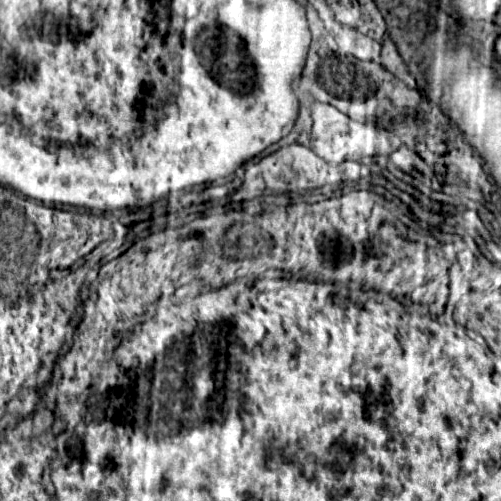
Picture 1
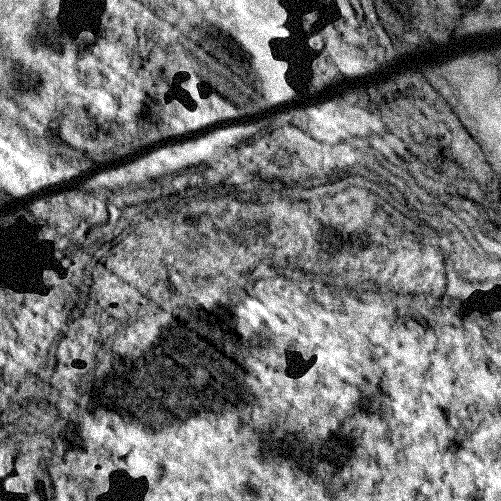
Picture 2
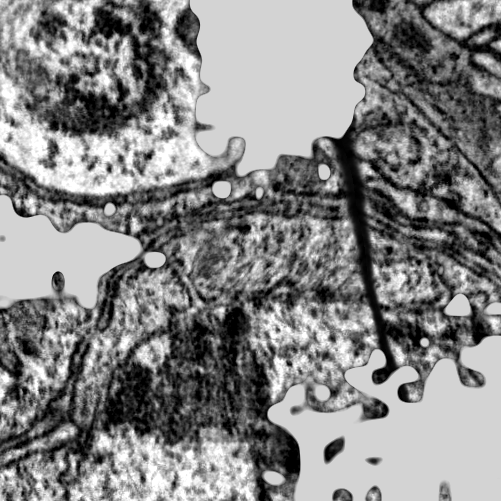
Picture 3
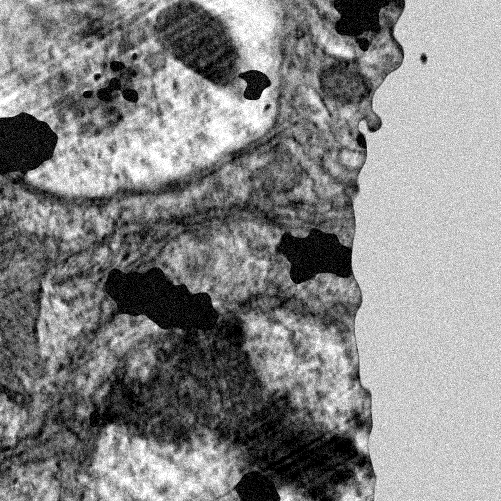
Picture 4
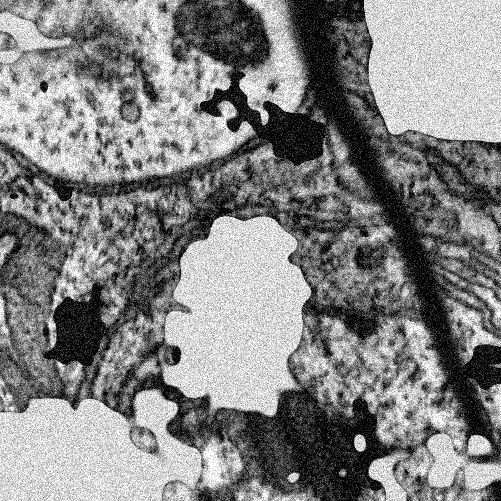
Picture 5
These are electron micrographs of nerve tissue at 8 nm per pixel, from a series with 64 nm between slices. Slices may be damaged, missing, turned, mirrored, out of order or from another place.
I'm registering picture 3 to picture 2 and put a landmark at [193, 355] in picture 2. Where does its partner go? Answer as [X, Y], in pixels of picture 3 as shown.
[205, 365]

